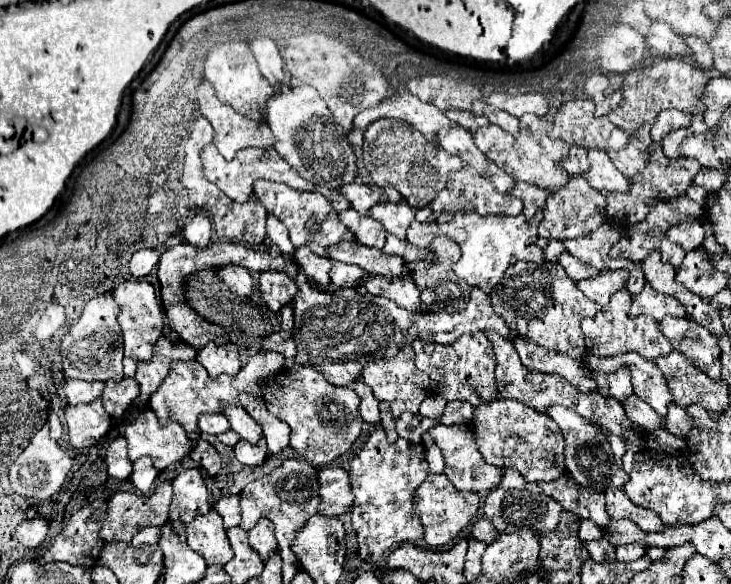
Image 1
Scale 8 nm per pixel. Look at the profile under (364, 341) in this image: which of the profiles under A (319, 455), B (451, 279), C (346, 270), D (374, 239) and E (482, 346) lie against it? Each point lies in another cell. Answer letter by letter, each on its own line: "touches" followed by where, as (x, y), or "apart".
A: touches (317, 371)
B: touches (453, 312)
C: touches (344, 286)
D: apart
E: touches (459, 338)

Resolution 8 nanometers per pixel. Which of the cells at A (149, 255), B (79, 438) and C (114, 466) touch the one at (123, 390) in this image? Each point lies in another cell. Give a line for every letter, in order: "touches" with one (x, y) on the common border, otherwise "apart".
A: apart
B: touches (104, 408)
C: apart

